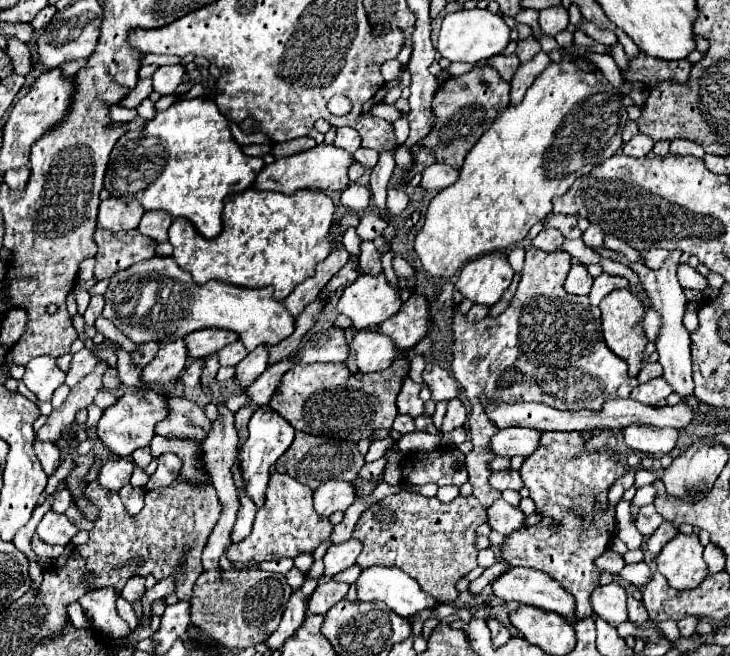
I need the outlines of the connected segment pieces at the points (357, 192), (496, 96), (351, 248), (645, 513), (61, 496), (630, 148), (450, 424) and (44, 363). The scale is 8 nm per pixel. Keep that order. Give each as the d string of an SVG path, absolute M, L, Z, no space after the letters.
M351 183L343 195L341 195L341 205L345 205L349 211L355 211L355 213L361 213L367 209L369 205L369 189L365 185L359 185L359 183Z
M473 67L461 77L451 77L443 81L433 99L433 113L437 117L437 125L421 141L421 145L431 147L439 163L461 169L469 149L489 129L497 113L509 105L509 91L511 83L503 81L493 67Z
M347 229L347 231L345 231L345 235L343 235L343 245L345 245L345 249L349 251L351 259L359 255L359 243L361 243L361 239L357 237L355 229Z
M653 505L641 507L639 513L637 513L637 517L635 517L635 527L637 527L645 537L653 535L661 523L663 523L663 517L655 511Z
M65 489L57 491L55 499L53 499L53 505L51 505L51 511L65 513L69 507L71 507L71 495L69 495L69 491L65 491Z
M635 135L629 143L623 145L623 153L631 157L645 157L651 149L653 149L653 139L641 135Z
M453 399L447 403L447 413L445 413L445 419L443 419L443 431L451 431L455 427L461 427L465 425L467 421L467 409L465 405L459 401L459 399Z
M41 355L27 363L23 383L37 395L39 401L51 401L53 391L65 383L65 373L57 367L55 357Z

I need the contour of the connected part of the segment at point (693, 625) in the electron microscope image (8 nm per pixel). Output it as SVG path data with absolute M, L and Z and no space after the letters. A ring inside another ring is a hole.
M685 617L685 619L681 619L681 623L679 623L681 635L683 637L691 637L695 633L695 629L697 629L697 623L699 623L697 617Z

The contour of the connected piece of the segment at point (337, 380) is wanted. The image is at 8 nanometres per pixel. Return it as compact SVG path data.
M399 357L389 371L379 373L349 373L345 363L317 363L317 365L295 365L289 369L269 405L281 417L285 417L297 431L309 435L349 439L357 443L361 437L371 439L379 427L391 429L397 417L395 397L401 391L401 381L409 371L409 361Z

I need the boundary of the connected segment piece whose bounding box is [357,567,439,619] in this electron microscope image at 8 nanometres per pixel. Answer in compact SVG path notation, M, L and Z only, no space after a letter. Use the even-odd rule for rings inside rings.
M397 567L363 569L357 579L361 601L383 601L401 617L413 617L425 609L437 609L437 601L421 591L417 581Z

